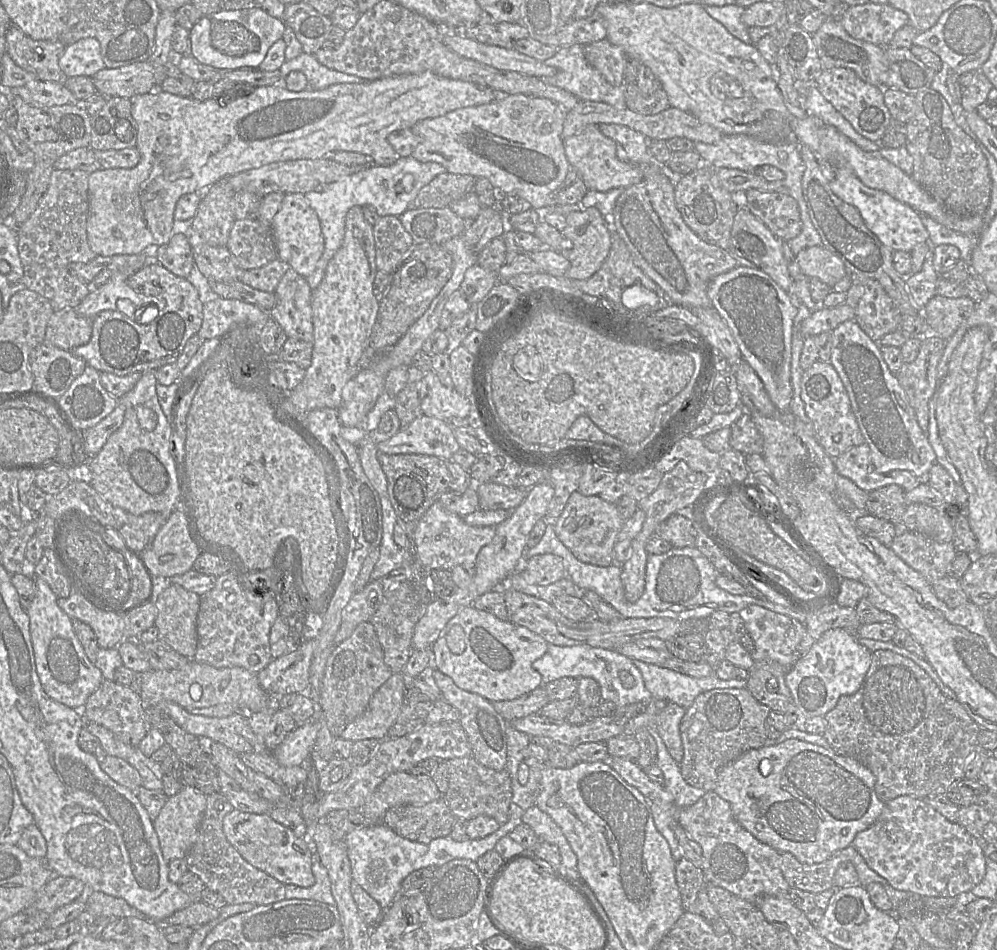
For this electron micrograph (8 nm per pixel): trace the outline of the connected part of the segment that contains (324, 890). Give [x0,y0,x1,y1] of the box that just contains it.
[285,854,335,905]

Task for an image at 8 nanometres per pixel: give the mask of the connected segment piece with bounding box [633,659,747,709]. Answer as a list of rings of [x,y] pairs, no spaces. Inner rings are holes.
[[[633,659],[642,674],[646,689],[654,700],[675,703],[689,708],[701,693],[713,689],[746,688],[747,680],[722,680],[716,675],[695,678],[655,664]]]

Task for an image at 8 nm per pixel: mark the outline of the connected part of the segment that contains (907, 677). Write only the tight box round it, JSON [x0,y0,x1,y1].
[822,650,981,803]

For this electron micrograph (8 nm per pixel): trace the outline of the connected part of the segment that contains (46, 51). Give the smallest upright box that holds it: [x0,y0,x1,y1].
[6,24,67,81]

